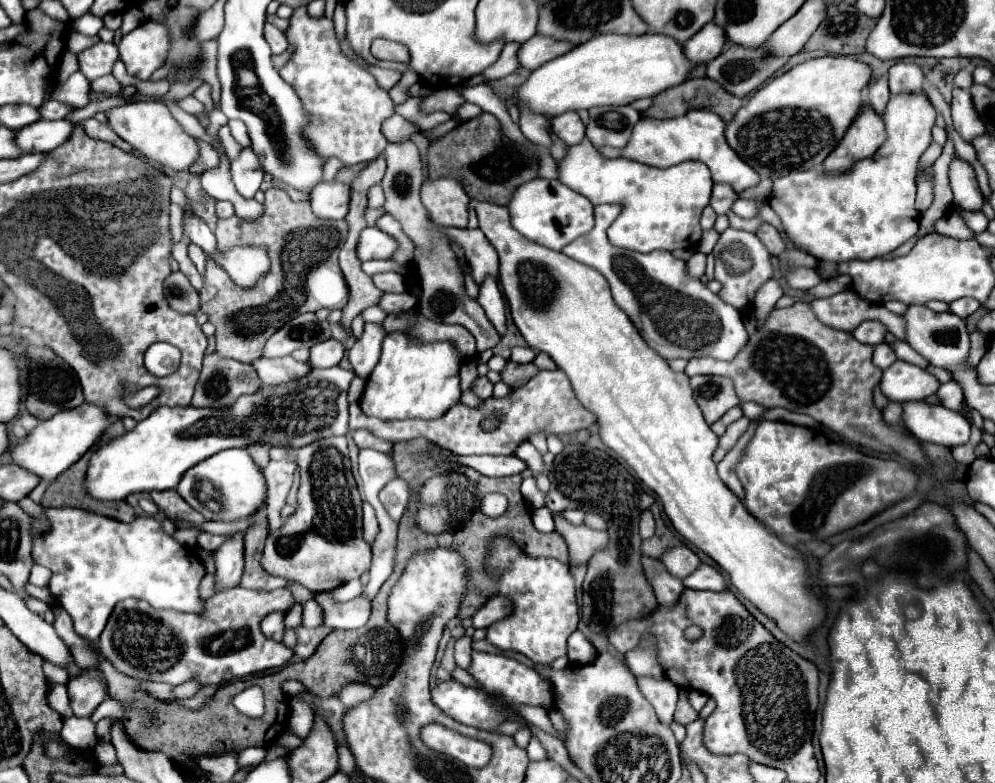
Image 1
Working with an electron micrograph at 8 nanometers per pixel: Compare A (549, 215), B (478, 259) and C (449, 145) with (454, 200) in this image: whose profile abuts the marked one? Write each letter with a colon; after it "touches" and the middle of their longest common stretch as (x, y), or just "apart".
A: apart
B: touches (455, 227)
C: touches (457, 180)

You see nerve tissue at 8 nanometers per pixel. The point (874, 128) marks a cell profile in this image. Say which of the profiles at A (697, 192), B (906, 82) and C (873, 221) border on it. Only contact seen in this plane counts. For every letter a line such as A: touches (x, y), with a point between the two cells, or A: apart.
A: apart
B: apart
C: touches (860, 159)

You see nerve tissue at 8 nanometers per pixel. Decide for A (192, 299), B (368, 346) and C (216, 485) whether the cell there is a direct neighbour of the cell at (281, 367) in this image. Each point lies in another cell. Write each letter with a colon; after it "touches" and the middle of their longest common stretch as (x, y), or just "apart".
A: apart
B: apart
C: apart

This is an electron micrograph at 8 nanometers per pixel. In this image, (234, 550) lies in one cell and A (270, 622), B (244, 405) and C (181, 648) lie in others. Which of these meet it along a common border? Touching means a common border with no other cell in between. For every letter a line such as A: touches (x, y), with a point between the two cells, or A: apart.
A: apart
B: apart
C: touches (227, 589)

